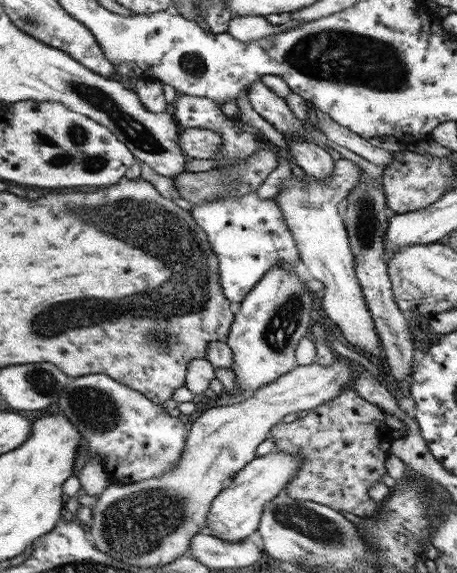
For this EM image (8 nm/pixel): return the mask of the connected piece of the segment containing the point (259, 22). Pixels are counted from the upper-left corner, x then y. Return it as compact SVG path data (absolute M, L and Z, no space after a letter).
M234 16L229 22L227 33L234 35L240 42L250 42L267 38L273 34L280 34L304 23L305 20L290 19L287 23L272 25L263 16Z

